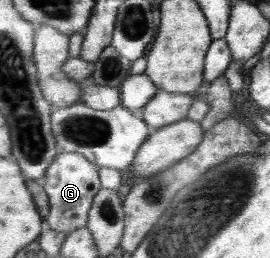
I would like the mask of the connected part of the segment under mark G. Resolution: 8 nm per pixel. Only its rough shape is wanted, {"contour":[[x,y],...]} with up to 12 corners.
{"contour":[[59,153],[41,178],[48,229],[87,224],[101,171]]}

